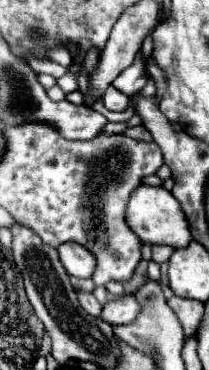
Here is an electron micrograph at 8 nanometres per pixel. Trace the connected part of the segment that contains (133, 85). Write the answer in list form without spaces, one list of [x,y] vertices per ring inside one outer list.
[[[139,53],[139,61],[135,61],[135,65],[131,65],[131,69],[125,69],[111,85],[125,95],[133,95],[133,93],[141,91],[145,87],[145,83],[147,83],[147,73],[145,73],[145,65],[143,65],[143,57]]]

